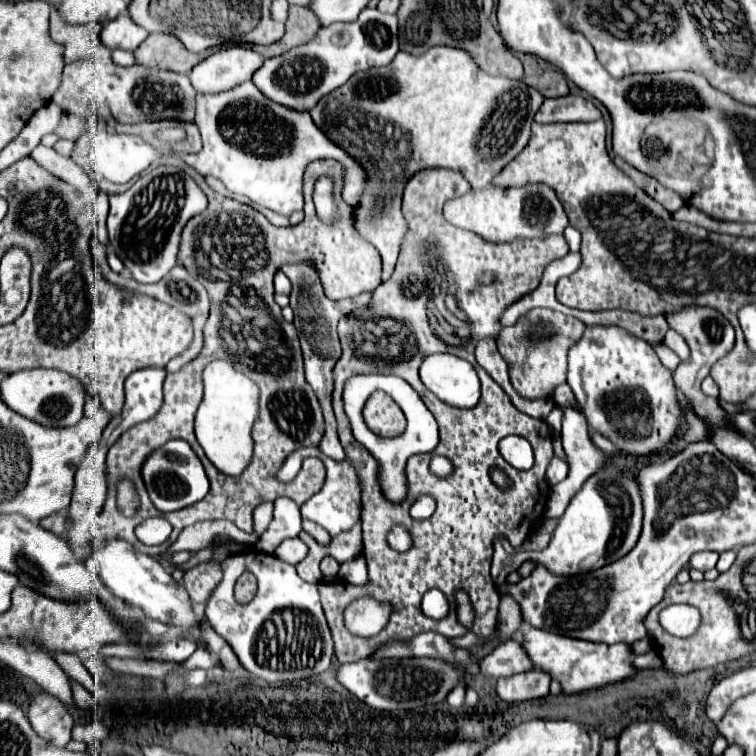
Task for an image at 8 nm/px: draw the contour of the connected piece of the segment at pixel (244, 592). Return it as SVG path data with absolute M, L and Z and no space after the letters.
M245 572L239 577L234 588L235 599L238 598L239 603L246 604L254 598L256 591L257 581L255 576L250 572Z

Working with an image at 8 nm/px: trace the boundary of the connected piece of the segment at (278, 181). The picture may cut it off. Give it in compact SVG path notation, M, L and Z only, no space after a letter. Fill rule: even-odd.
M244 82L232 90L226 90L224 94L196 94L194 122L200 128L204 146L198 154L184 156L184 160L202 176L210 176L206 177L206 183L225 197L233 198L230 192L242 194L264 208L290 216L292 212L304 208L302 176L306 166L324 158L334 158L346 166L342 198L352 208L360 202L368 186L370 178L366 168L346 150L336 146L312 122L312 116L306 110L292 110L264 98L264 94L260 94L252 82ZM242 138L246 138L246 142L242 142Z

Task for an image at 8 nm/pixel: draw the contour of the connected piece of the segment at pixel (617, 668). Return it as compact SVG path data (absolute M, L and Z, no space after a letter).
M534 626L524 628L520 644L526 650L528 658L532 660L532 664L546 670L554 680L558 680L566 694L576 694L576 692L600 688L612 682L620 682L634 672L628 644L596 644L596 642L586 642L586 640L544 632Z

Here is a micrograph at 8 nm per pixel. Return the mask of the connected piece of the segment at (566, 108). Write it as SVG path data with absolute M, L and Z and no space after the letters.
M562 96L562 98L548 98L534 116L538 124L552 124L552 122L592 122L602 118L600 110L582 96Z

